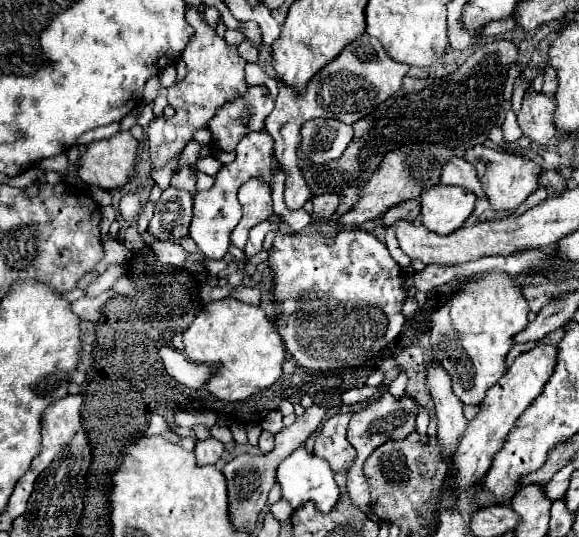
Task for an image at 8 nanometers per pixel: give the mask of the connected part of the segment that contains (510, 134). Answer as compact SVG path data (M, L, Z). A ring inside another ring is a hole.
M513 110L507 112L507 118L505 118L505 122L503 122L503 138L505 138L505 140L511 140L511 142L521 138L521 130L519 130L519 126L517 126L517 122L515 122Z

